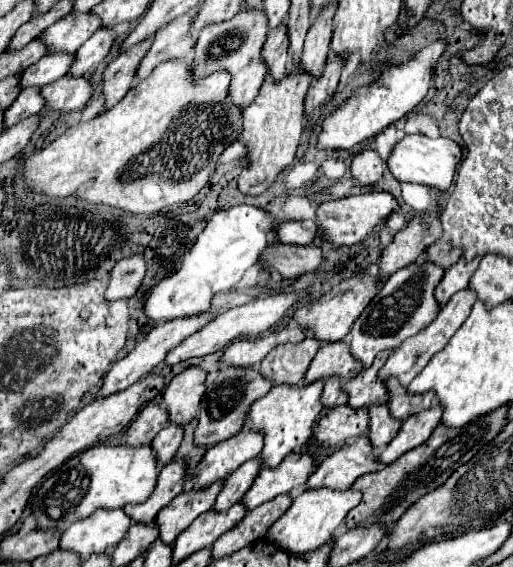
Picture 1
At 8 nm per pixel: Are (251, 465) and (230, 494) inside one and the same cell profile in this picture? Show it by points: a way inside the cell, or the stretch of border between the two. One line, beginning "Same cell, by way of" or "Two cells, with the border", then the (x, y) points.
Same cell, by way of (233, 488)

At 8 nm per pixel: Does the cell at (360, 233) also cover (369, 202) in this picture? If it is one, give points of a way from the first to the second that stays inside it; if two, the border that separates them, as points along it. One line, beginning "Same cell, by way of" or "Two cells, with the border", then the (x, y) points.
Same cell, by way of (366, 218)

